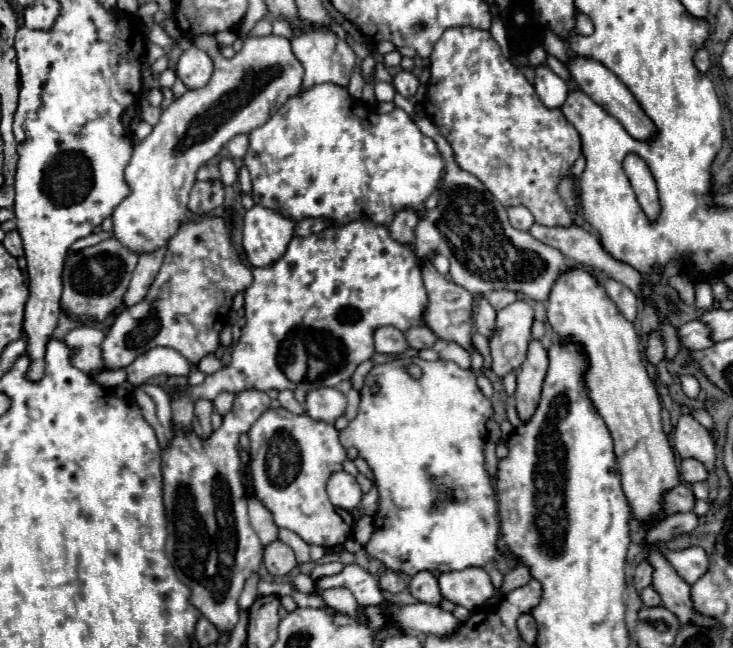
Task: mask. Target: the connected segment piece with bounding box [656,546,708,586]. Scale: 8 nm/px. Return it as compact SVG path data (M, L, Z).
M690 546L684 550L670 550L670 548L656 548L680 574L680 578L684 578L690 586L708 570L708 554L698 548L698 546Z

